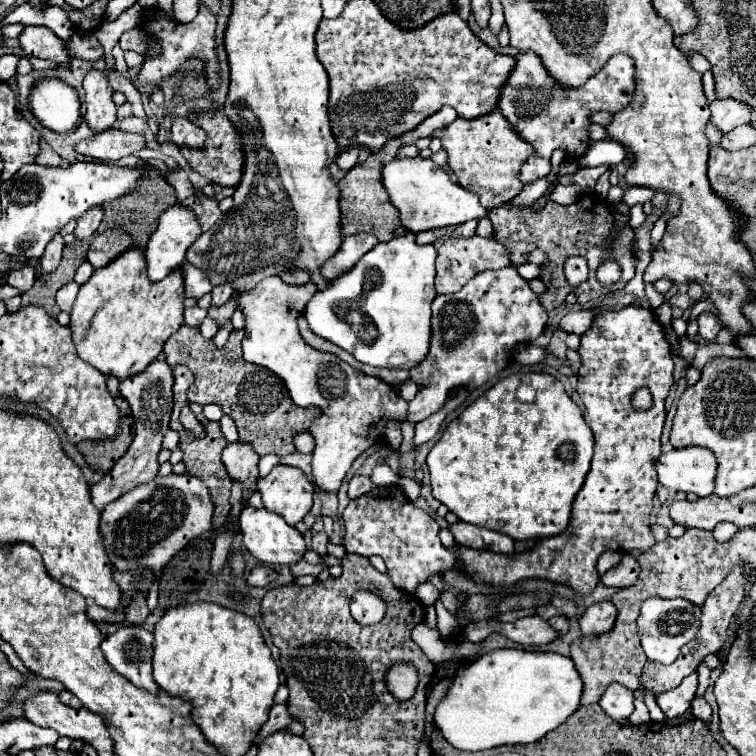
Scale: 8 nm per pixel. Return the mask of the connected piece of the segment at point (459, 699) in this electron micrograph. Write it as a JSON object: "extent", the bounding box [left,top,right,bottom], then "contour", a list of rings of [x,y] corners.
{"extent":[434,649,580,751],"contour":[[[496,649],[456,671],[450,689],[436,707],[434,723],[442,737],[462,751],[536,743],[578,709],[580,695],[580,673],[570,657]]]}

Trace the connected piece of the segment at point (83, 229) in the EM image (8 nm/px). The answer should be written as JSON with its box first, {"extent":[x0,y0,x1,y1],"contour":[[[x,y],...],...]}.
{"extent":[74,205,104,239],"contour":[[[94,205],[86,213],[82,213],[80,219],[78,219],[76,231],[74,231],[76,239],[88,239],[90,235],[94,235],[98,225],[100,225],[100,221],[102,221],[102,215],[104,215],[102,205]]]}

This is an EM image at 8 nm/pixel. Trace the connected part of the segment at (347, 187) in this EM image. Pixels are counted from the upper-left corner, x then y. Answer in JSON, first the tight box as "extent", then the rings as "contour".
{"extent":[338,139,404,241],"contour":[[[392,139],[388,145],[384,145],[384,149],[372,153],[364,163],[352,167],[338,181],[340,213],[342,213],[340,231],[342,231],[342,235],[354,235],[354,233],[364,231],[364,233],[376,235],[378,241],[390,241],[392,239],[394,229],[400,227],[400,217],[398,217],[398,209],[394,209],[394,205],[390,203],[390,197],[382,185],[382,167],[396,157],[396,153],[402,145],[404,143],[400,139]]]}

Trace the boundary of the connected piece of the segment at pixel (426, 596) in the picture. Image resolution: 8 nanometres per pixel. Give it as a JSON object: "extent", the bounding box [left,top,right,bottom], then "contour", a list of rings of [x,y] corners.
{"extent":[416,583,438,605],"contour":[[[420,583],[420,587],[416,589],[416,597],[424,603],[424,605],[432,605],[438,599],[438,589],[432,583]]]}

